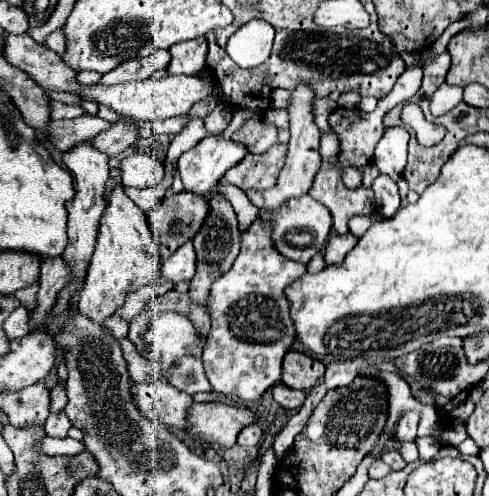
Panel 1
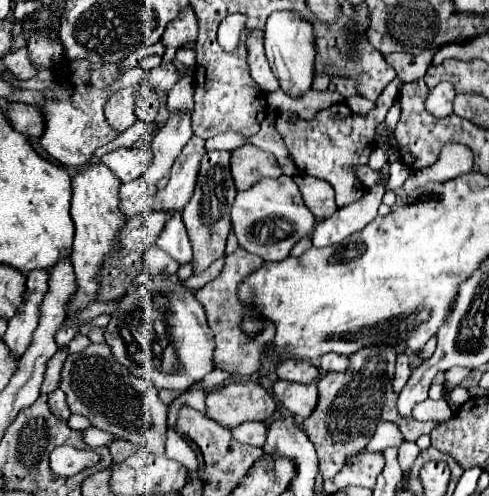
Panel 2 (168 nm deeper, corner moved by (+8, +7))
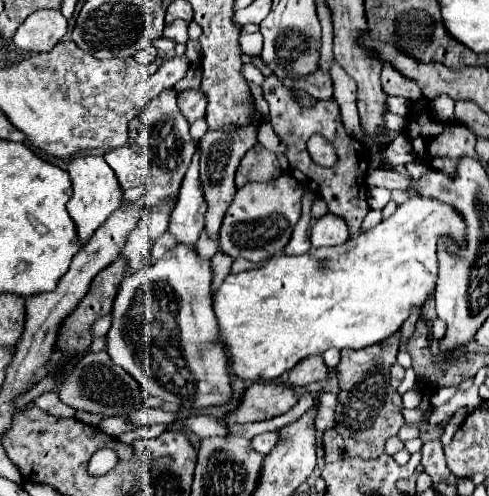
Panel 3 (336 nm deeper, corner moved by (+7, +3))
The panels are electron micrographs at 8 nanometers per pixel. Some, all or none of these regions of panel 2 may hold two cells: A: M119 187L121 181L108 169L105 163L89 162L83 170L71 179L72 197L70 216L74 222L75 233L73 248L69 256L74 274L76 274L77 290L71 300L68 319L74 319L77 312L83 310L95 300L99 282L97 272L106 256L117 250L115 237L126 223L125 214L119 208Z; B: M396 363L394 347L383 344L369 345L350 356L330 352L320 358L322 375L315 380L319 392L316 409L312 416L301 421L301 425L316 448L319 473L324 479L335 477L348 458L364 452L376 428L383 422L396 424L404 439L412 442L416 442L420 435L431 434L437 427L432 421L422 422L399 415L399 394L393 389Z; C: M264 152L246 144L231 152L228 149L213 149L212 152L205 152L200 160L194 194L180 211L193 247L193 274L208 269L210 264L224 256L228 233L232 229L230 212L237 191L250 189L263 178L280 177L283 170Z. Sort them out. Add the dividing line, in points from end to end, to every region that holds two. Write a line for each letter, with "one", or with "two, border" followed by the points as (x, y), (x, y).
A: one
B: two, border (349, 356), (343, 371), (325, 371), (322, 373)
C: two, border (231, 152), (229, 168), (237, 190)

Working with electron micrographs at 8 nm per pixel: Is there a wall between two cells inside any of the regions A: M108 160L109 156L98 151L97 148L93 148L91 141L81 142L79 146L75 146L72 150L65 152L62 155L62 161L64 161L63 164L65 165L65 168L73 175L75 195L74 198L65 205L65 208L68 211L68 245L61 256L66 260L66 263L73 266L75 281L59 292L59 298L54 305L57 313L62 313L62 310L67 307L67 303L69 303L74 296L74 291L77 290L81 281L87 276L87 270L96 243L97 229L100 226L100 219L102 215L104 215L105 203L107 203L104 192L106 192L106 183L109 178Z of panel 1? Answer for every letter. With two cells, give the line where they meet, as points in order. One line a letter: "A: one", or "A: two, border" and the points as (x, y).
A: one

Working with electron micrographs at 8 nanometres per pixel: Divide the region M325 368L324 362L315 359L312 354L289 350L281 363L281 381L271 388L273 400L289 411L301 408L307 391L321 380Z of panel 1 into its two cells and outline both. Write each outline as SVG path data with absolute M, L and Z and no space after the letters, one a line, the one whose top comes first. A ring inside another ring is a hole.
M291 349L281 363L281 381L294 390L310 391L324 376L325 368L312 354Z
M280 381L279 384L275 384L274 387L271 388L271 391L274 398L273 400L276 401L281 408L289 411L301 408L307 395L307 391L294 390L286 386L286 384L283 384L282 381Z

